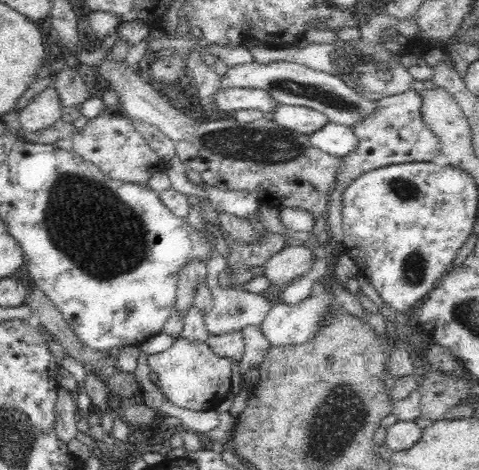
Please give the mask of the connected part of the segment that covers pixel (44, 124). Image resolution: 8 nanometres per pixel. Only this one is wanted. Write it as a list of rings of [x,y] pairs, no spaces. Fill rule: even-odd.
[[[50,85],[31,99],[26,107],[16,112],[19,113],[23,132],[39,132],[40,130],[51,128],[62,117],[61,100],[53,85]]]

